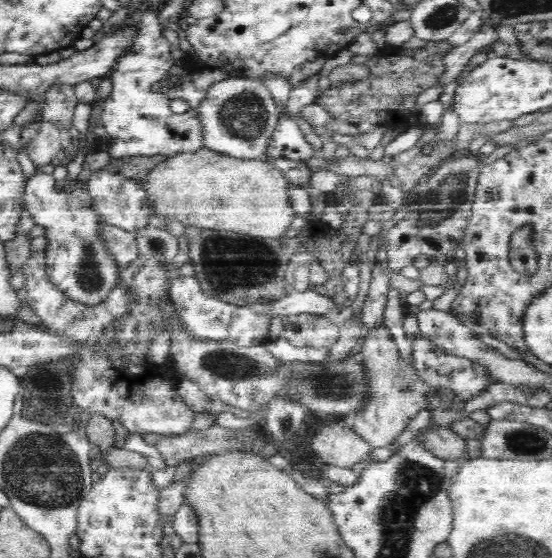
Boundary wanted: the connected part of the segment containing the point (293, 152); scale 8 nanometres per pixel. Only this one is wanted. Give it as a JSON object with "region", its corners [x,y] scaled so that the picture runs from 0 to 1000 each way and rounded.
{"region":[[[509,199],[505,228],[502,228],[502,235],[495,242],[482,278],[554,287],[567,281],[567,274],[571,274],[571,269],[551,249],[551,242],[538,219],[524,208],[522,199]]]}

